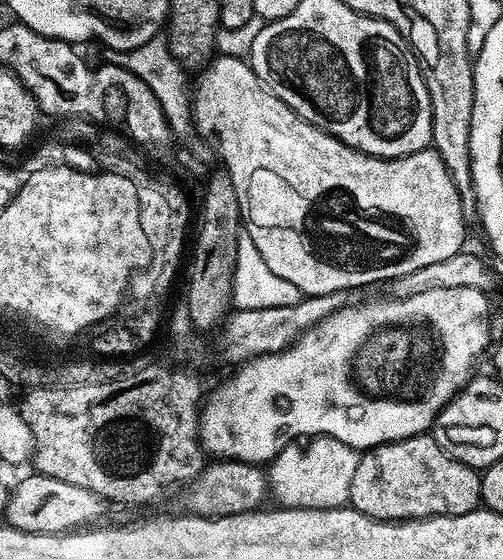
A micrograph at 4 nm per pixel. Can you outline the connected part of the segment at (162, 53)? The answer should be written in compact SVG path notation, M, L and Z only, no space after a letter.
M158 37L150 40L149 43L142 44L141 47L130 49L127 52L121 52L118 49L102 48L100 50L100 60L106 64L121 66L131 74L137 75L139 79L157 97L161 103L162 113L169 123L171 134L176 140L194 138L194 116L193 101L189 90L189 85L185 83L184 68L179 64L171 53L170 46L166 38Z

